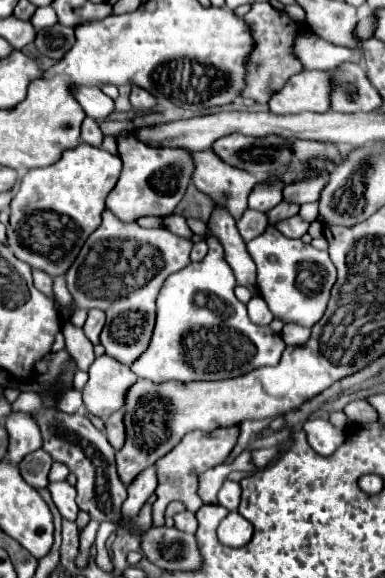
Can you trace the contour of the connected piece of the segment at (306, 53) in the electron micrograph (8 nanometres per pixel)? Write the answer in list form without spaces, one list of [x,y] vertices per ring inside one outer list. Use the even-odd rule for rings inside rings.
[[[302,30],[294,36],[292,54],[296,60],[300,60],[304,70],[330,70],[340,62],[360,62],[360,54],[354,58],[354,52],[334,46],[310,30]]]

